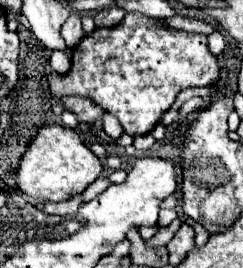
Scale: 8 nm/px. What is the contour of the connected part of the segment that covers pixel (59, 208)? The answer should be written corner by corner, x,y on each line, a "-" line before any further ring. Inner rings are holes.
82,194
80,196
72,196
72,200
64,200
64,202
46,202
46,206
42,208
42,212
66,216
66,214
74,214
80,204
82,204

